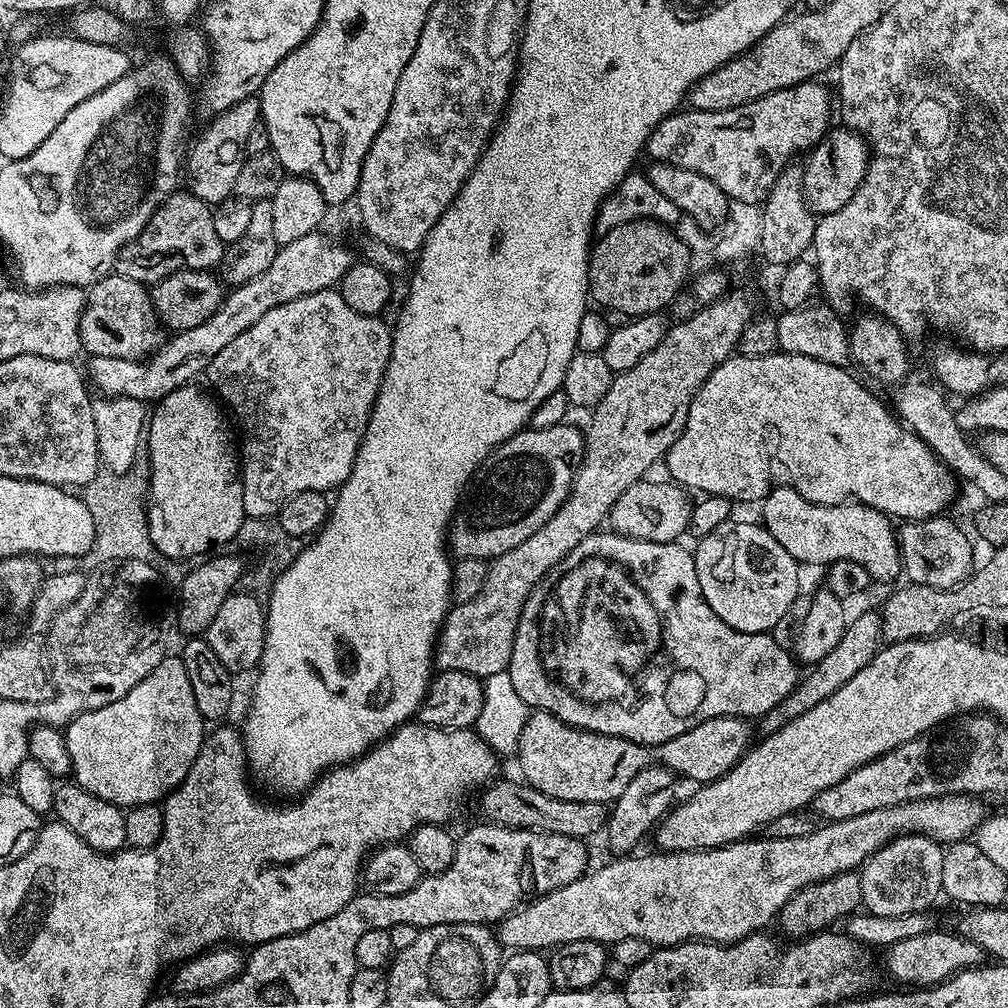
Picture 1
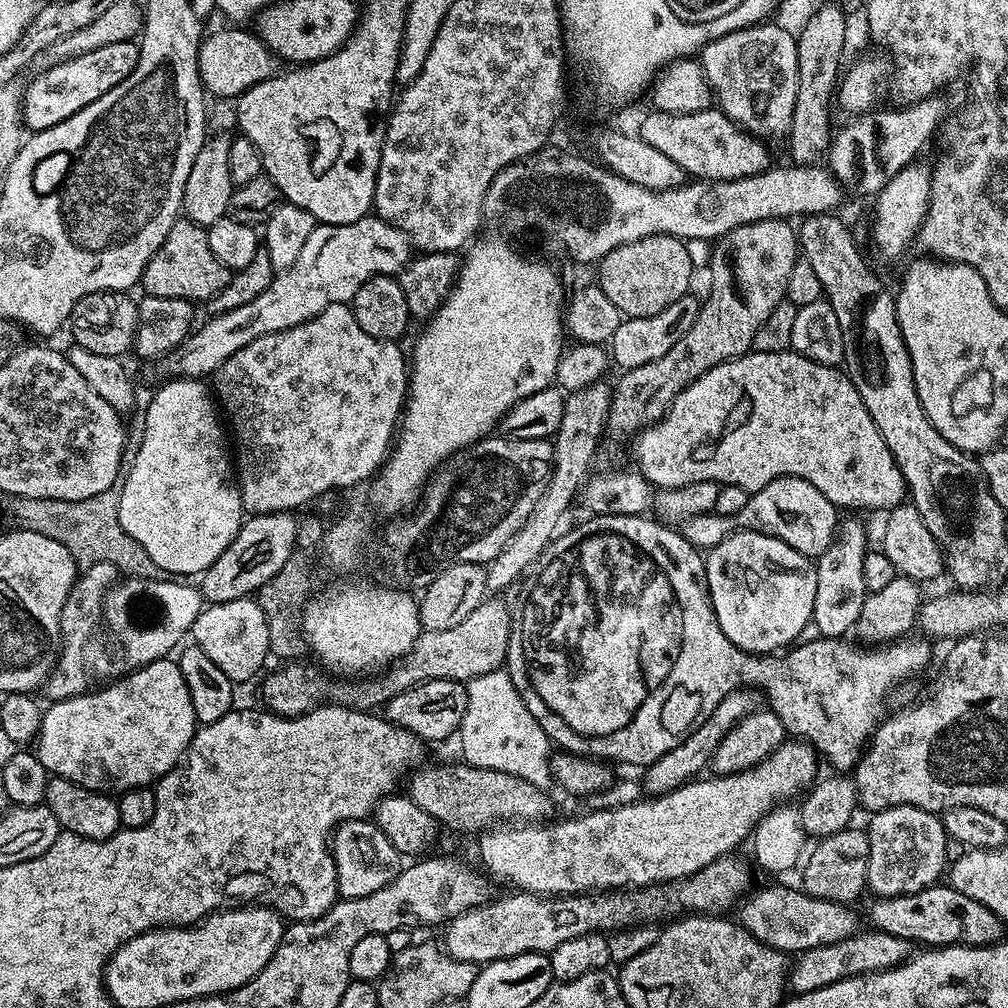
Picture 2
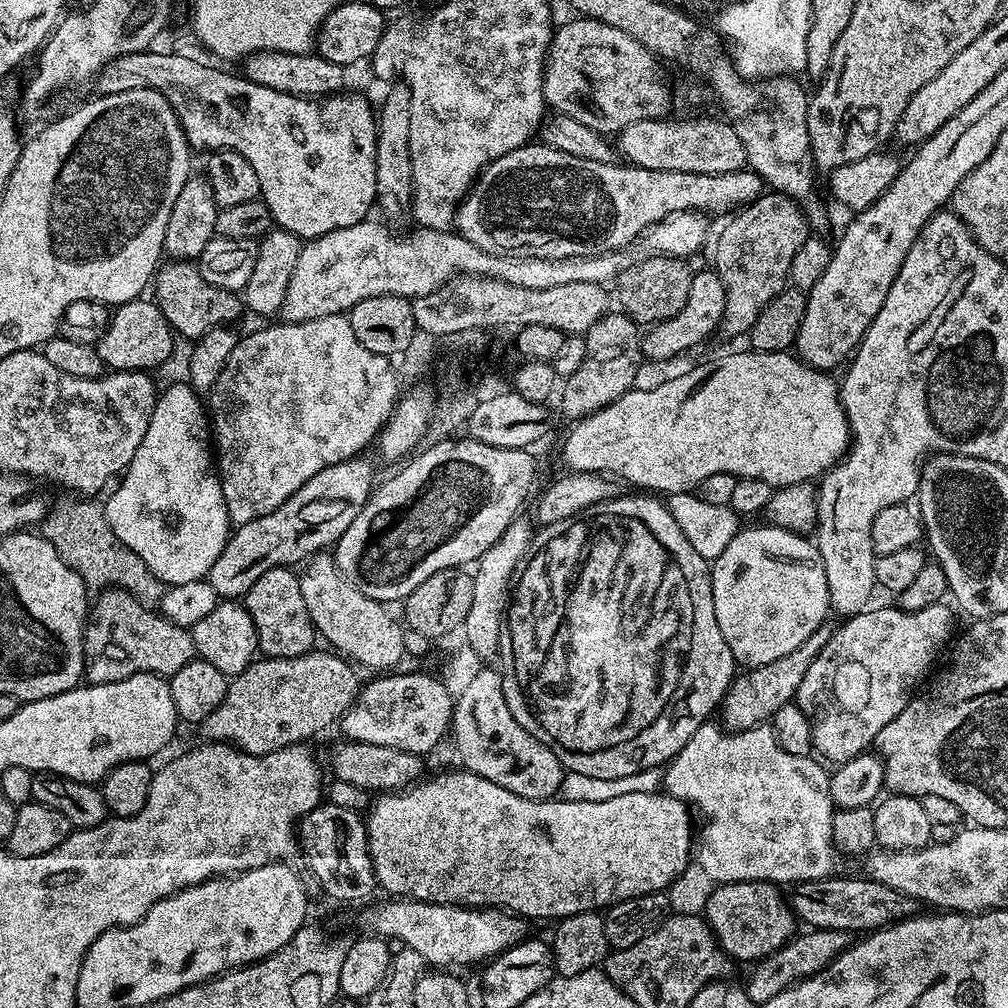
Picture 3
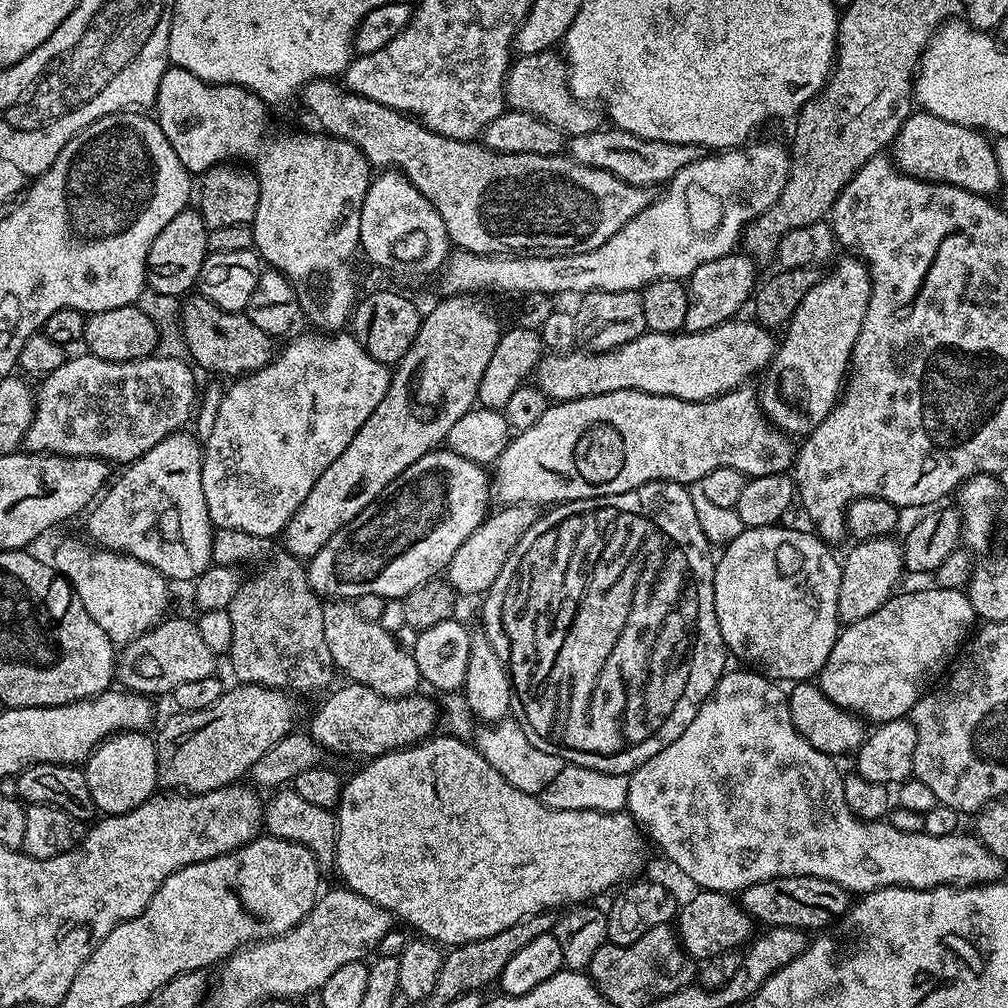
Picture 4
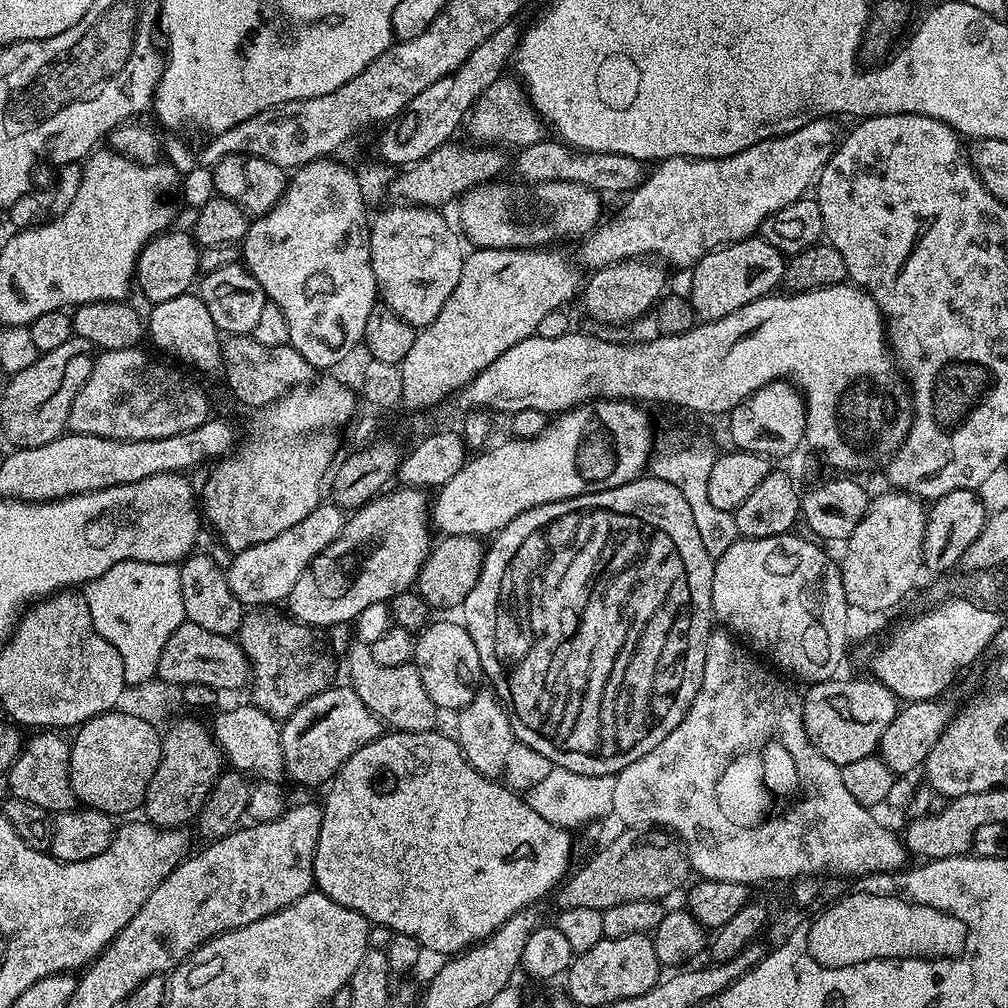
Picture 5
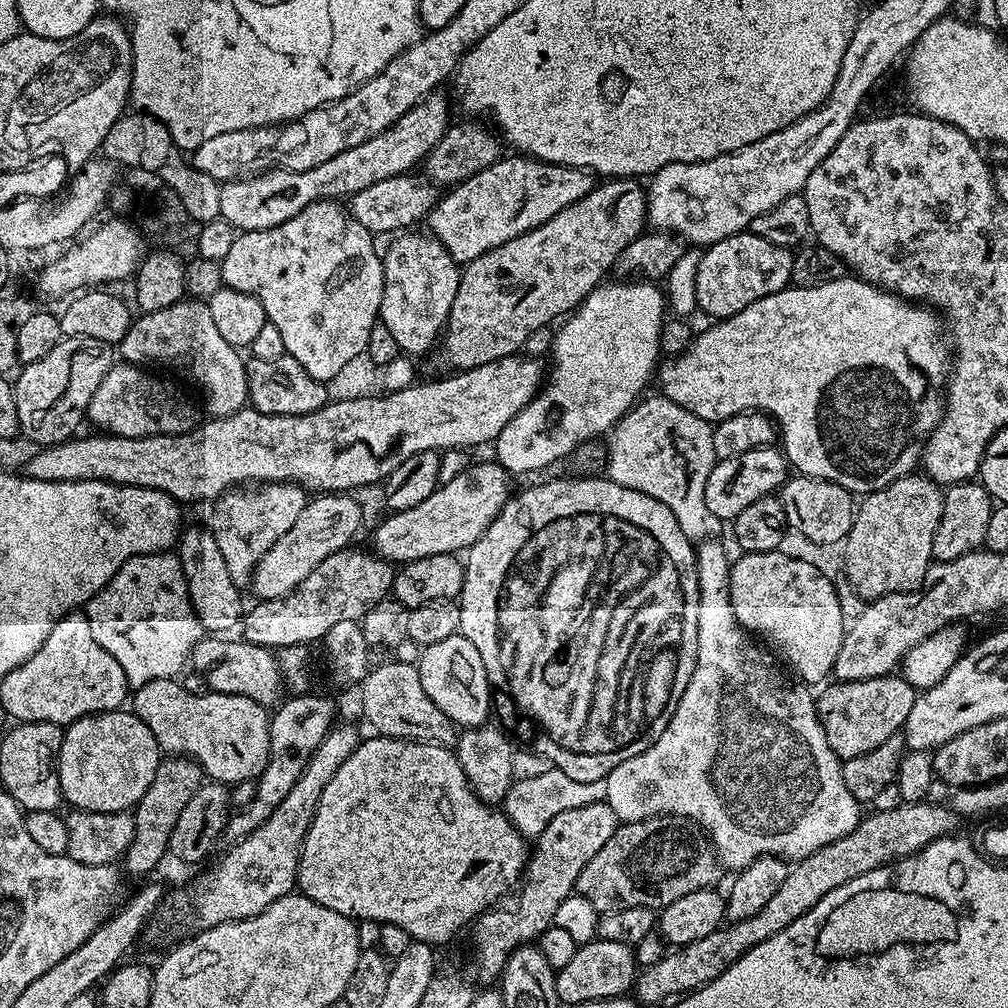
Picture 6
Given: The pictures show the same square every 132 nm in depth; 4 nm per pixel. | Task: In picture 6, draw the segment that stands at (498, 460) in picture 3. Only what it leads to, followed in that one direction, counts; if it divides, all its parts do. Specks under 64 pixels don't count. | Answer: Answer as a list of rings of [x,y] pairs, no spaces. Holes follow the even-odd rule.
[[[351,547],[344,548],[341,552],[330,554],[318,567],[301,582],[289,596],[282,600],[261,600],[253,603],[247,609],[242,620],[243,639],[250,644],[257,644],[263,648],[279,650],[289,648],[295,644],[311,645],[311,640],[323,641],[327,632],[338,622],[346,619],[359,621],[380,600],[385,599],[392,590],[392,577],[394,568],[389,561],[377,556],[375,551],[352,552]]]

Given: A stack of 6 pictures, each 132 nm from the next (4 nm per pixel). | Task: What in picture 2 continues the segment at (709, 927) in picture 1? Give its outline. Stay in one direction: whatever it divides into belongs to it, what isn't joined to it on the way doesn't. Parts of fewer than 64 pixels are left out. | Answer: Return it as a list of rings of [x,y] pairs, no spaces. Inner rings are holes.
[[[736,854],[719,856],[714,862],[710,862],[710,866],[698,870],[684,880],[647,884],[644,888],[582,896],[538,896],[517,891],[512,894],[516,896],[504,896],[501,900],[492,898],[444,924],[442,947],[454,958],[483,966],[527,952],[550,954],[558,946],[562,946],[562,942],[570,942],[570,938],[578,938],[578,934],[587,932],[608,934],[617,928],[629,928],[632,924],[668,922],[685,913],[724,914],[727,913],[727,908],[735,909],[750,888],[748,868],[738,857]]]

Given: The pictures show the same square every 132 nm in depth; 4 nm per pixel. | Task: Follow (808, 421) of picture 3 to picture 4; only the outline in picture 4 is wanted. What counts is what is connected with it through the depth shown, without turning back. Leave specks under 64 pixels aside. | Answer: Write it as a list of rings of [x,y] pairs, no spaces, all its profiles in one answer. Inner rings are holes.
[[[752,386],[731,388],[709,400],[679,400],[673,396],[614,390],[610,394],[549,403],[541,417],[529,428],[517,431],[497,457],[490,472],[491,499],[500,506],[555,506],[567,500],[626,494],[626,490],[652,480],[692,486],[710,474],[710,470],[719,468],[738,470],[745,478],[787,473],[794,464],[793,441],[770,423],[760,409],[757,389],[748,387]]]

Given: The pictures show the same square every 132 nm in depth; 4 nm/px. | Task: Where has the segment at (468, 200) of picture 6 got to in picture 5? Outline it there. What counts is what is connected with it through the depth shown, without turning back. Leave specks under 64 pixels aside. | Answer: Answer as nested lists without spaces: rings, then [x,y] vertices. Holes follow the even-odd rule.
[[[545,138],[530,146],[519,149],[514,156],[514,168],[521,181],[529,184],[546,182],[574,182],[598,193],[624,192],[631,194],[639,184],[644,183],[645,165],[638,158],[626,158],[626,154],[602,154],[584,152],[581,148],[572,148],[559,138]]]

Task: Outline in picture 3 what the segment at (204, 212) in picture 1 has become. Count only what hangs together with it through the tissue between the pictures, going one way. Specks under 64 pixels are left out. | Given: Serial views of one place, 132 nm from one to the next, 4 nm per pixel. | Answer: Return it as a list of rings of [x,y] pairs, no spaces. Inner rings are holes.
[[[172,262],[169,268],[157,271],[154,277],[155,303],[159,304],[166,322],[177,337],[185,336],[196,342],[207,332],[220,325],[231,325],[242,313],[242,300],[237,293],[215,288],[202,278],[199,267],[192,262]]]

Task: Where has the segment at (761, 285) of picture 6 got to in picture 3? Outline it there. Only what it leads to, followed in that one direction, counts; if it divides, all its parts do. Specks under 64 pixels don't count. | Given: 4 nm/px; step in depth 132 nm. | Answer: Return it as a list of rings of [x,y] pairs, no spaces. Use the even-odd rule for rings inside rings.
[[[697,271],[692,278],[690,298],[686,298],[686,306],[674,314],[674,318],[653,324],[641,335],[640,350],[645,361],[672,360],[683,352],[691,350],[695,344],[700,344],[715,328],[721,327],[724,319],[726,292],[724,284],[716,277],[715,271]]]

